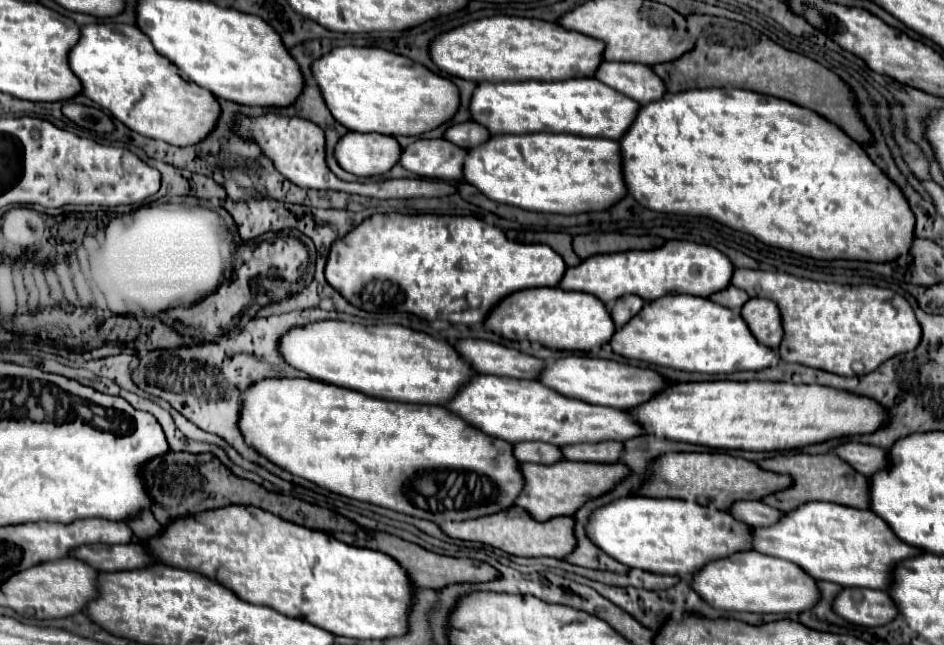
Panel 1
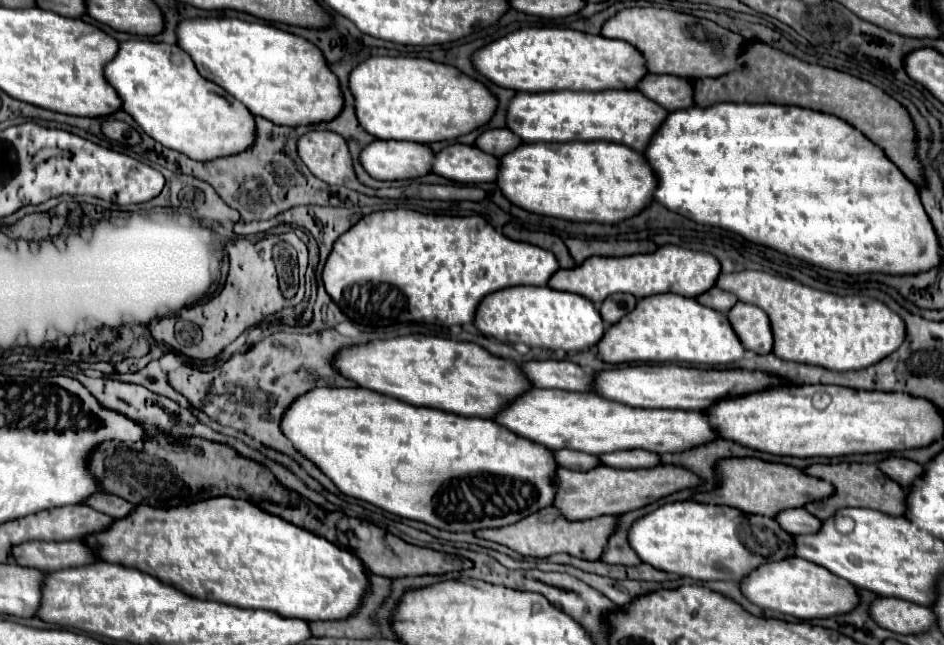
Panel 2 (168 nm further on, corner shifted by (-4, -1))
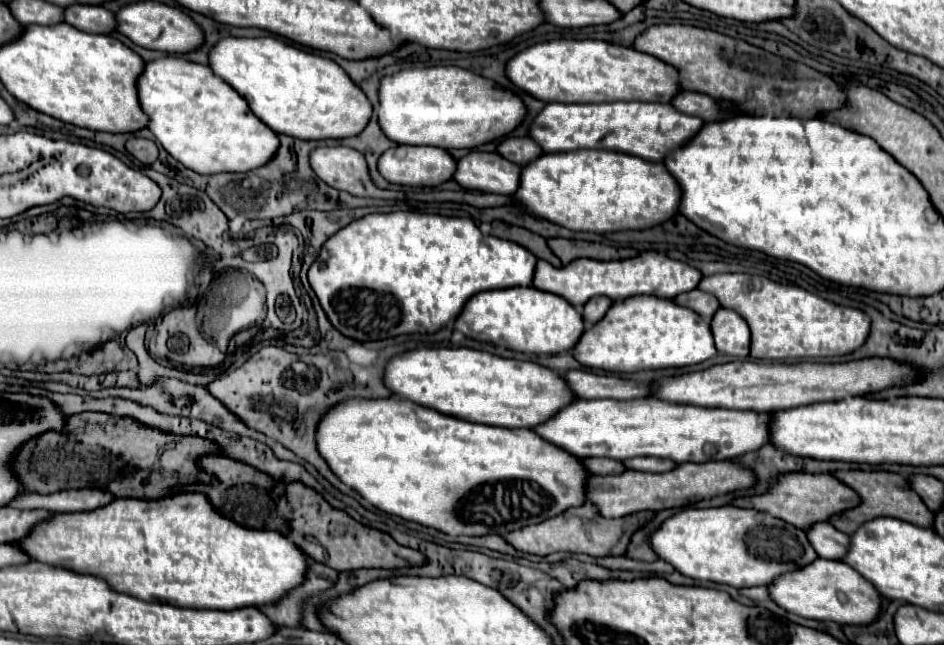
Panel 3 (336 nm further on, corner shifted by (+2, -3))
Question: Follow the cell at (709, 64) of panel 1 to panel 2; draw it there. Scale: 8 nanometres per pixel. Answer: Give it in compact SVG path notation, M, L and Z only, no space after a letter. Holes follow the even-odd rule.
M749 44L747 48L747 68L733 70L721 78L707 80L691 80L695 86L695 104L699 108L709 108L711 104L735 102L735 104L787 104L801 106L817 112L833 114L857 130L861 130L869 140L885 150L885 154L897 164L897 168L917 186L925 186L925 172L921 162L917 160L917 130L913 118L907 108L899 104L895 98L885 94L881 88L859 80L851 74L843 74L833 70L833 84L827 76L831 76L829 68L801 62L781 50L775 50L767 44ZM769 64L771 64L771 82L769 82ZM829 72L829 74L827 74ZM739 76L739 82L737 82Z

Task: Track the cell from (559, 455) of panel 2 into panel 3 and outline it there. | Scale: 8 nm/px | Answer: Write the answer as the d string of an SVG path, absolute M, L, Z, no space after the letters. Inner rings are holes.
M583 458L581 466L589 474L621 474L625 472L625 466L613 458Z

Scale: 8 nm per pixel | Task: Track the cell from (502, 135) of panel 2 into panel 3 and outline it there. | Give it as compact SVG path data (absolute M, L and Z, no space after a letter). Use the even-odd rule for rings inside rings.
M505 138L503 142L499 142L497 152L509 162L523 166L531 162L535 156L539 156L541 148L531 138Z

